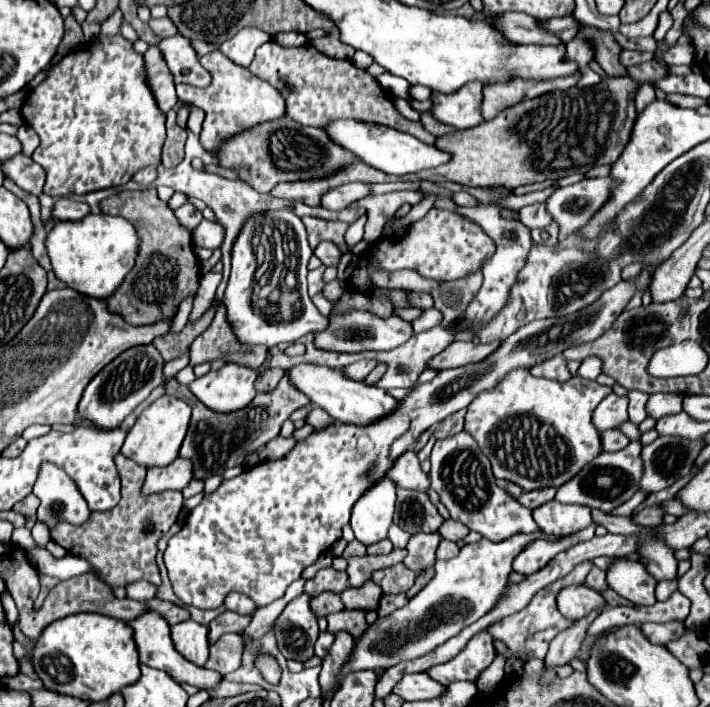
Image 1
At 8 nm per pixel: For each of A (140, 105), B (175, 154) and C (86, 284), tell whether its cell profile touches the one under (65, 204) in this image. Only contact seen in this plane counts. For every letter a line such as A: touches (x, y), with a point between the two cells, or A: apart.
A: touches (68, 196)
B: apart
C: touches (72, 219)

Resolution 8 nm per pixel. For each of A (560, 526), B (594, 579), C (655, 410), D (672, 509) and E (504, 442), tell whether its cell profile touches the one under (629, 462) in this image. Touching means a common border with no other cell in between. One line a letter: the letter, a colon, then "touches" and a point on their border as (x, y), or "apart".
A: touches (572, 503)
B: apart
C: apart
D: apart
E: touches (580, 470)

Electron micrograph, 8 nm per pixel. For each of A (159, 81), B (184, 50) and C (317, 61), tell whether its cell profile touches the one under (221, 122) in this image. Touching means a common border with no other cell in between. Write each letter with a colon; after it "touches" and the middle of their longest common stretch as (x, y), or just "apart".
A: touches (176, 93)
B: touches (195, 85)
C: touches (272, 87)

